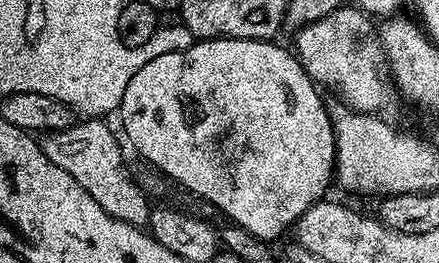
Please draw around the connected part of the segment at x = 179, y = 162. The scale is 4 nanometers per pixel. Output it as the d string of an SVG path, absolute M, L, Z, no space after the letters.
M206 38L203 40L193 41L190 48L186 48L185 51L169 52L164 56L154 56L154 60L150 60L146 64L142 64L142 68L138 68L138 72L134 72L134 76L130 80L130 84L126 84L126 96L122 96L122 104L120 105L118 111L118 117L120 117L120 122L124 125L123 137L126 139L128 137L128 142L149 162L152 166L157 166L162 173L168 178L173 178L180 186L185 186L192 194L197 194L204 202L209 202L212 206L217 206L222 213L225 214L227 221L229 223L240 226L248 234L253 234L256 238L261 238L263 242L271 243L272 238L276 238L284 229L293 227L297 221L302 216L302 212L309 210L315 202L321 201L325 197L324 194L328 190L328 185L333 185L334 182L334 171L336 169L336 133L332 127L332 116L329 107L326 105L324 107L324 102L320 99L321 91L318 89L315 82L313 82L312 77L306 73L302 68L299 58L296 57L295 53L291 49L288 50L284 46L275 46L277 43L275 41L269 40L266 42L259 42L258 40L238 40L237 38Z

